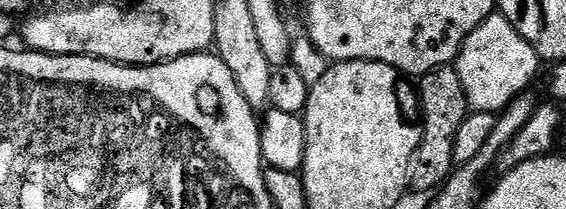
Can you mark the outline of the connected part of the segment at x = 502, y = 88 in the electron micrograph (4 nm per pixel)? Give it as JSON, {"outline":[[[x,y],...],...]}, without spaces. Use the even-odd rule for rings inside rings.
{"outline":[[[501,16],[495,20],[492,24],[494,21],[486,19],[475,28],[454,61],[458,78],[462,78],[469,109],[473,112],[503,112],[511,100],[529,91],[528,83],[542,67],[536,51],[522,34],[518,34],[518,30],[514,30],[512,23]]]}

